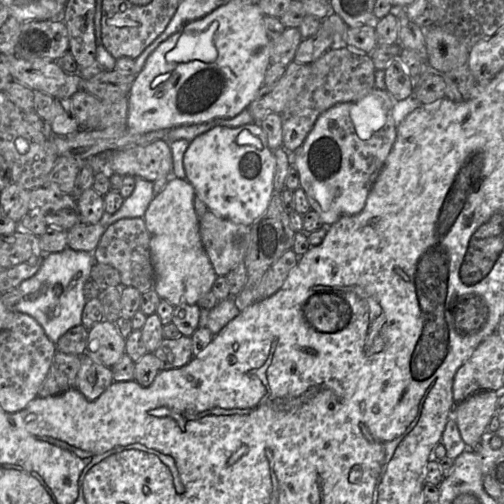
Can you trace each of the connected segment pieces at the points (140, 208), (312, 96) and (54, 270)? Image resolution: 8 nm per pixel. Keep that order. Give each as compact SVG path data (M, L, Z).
M135 177L135 188L132 194L124 199L121 208L115 214L106 215L103 224L108 226L123 218L144 217L153 198L153 183L141 177Z
M331 47L310 63L310 73L303 89L279 114L282 122L282 147L288 153L296 152L322 112L338 103L355 102L365 97L375 87L375 72L369 54L355 52L349 47Z
M69 247L61 252L43 255L38 272L17 287L22 298L14 309L33 317L48 338L56 344L69 329L82 324L82 312L88 301L83 288L90 280L90 272L95 263L97 262L94 262L92 253L76 251Z

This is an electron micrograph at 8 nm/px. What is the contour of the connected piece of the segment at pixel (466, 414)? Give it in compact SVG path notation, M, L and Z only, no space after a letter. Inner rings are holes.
M480 391L455 405L453 418L467 448L474 448L486 432L494 416L499 394L495 391Z

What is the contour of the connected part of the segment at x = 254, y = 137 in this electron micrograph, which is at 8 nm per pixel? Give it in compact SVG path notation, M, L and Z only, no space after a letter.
M260 123L234 128L218 125L198 135L185 151L183 165L196 196L220 218L252 226L270 203L276 160Z

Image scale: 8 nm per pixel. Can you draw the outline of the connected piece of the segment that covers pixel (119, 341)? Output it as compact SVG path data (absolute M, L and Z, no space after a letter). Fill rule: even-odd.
M103 320L88 331L87 351L93 359L112 367L125 354L126 339L115 323Z

